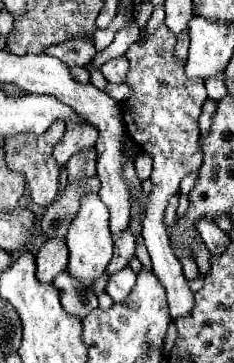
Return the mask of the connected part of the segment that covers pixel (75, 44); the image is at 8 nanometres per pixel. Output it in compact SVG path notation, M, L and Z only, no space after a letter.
M78 35L70 41L60 43L60 45L50 45L46 49L46 53L60 59L66 67L86 67L94 59L96 47L94 47L92 37Z

